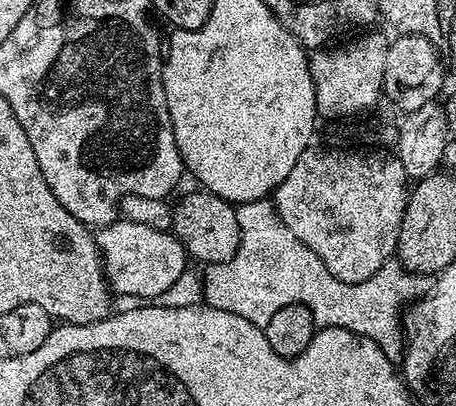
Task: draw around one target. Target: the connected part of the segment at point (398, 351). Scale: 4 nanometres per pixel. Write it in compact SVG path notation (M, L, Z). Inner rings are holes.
M270 199L254 200L249 204L240 204L235 209L237 214L237 226L239 227L239 245L237 254L229 258L229 262L224 264L206 265L205 279L203 283L203 300L206 307L216 308L217 310L229 310L229 314L237 314L245 318L245 322L253 322L257 325L265 325L277 310L285 306L300 304L305 306L313 314L316 325L319 328L344 328L353 334L361 334L377 346L392 362L399 362L403 359L403 349L405 347L405 337L403 335L403 318L405 309L416 298L422 297L423 284L418 275L407 271L402 264L398 262L389 262L360 284L345 284L333 278L329 274L326 266L281 222L278 212L275 211L275 205Z

